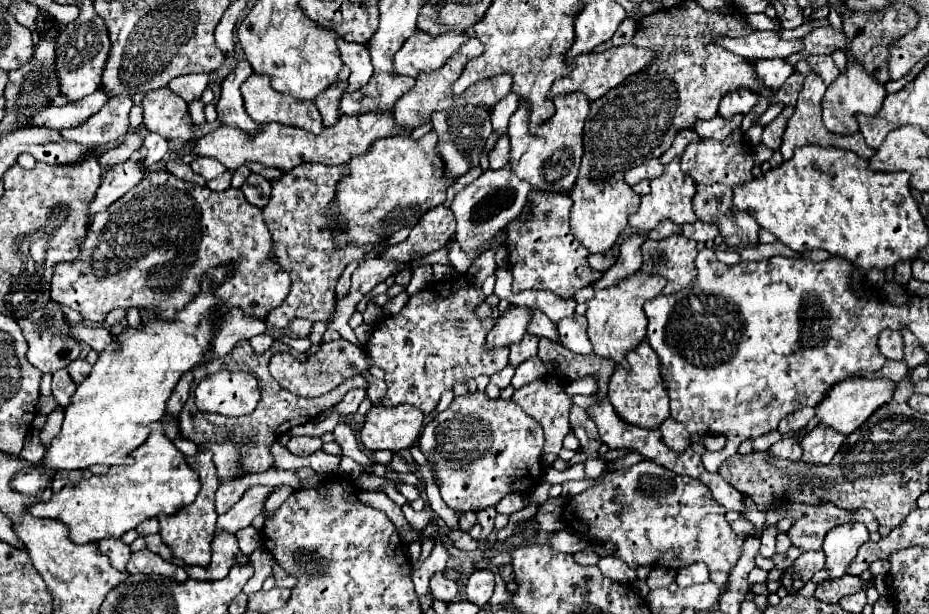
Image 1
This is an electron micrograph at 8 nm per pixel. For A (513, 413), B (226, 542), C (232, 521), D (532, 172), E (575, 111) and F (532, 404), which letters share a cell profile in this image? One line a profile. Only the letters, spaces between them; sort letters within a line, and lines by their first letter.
A
B
C
D E
F

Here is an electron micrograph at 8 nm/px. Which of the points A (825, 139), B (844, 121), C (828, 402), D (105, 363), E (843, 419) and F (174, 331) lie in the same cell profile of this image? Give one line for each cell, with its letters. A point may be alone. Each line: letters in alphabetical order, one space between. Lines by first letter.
A
B
C E
D F

